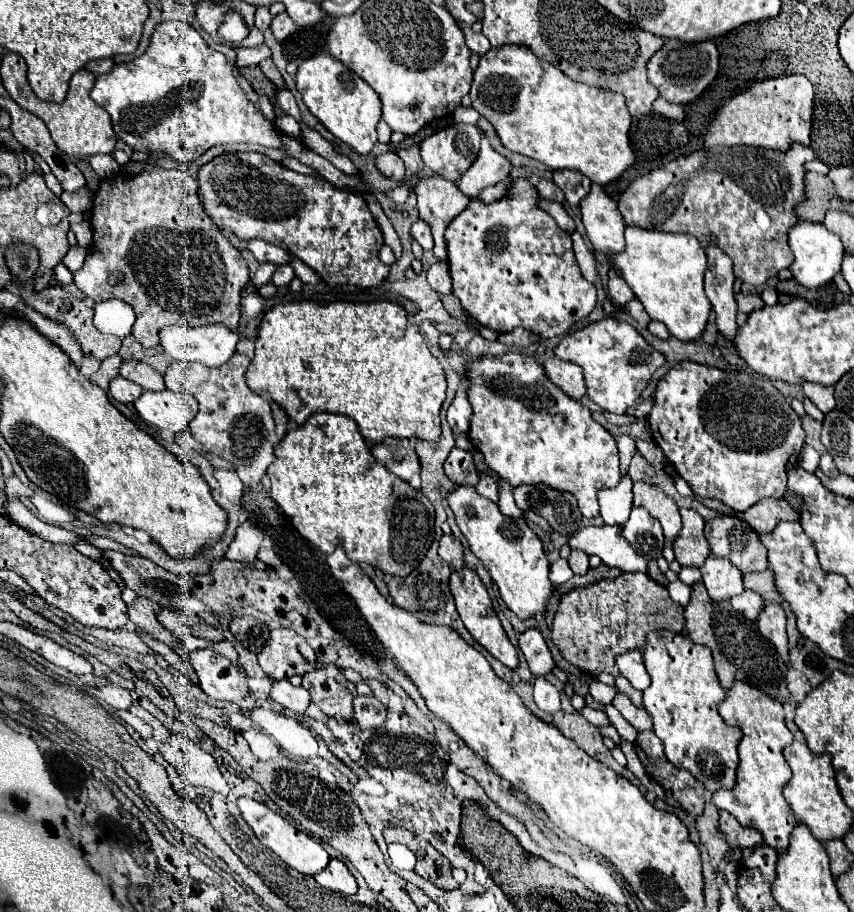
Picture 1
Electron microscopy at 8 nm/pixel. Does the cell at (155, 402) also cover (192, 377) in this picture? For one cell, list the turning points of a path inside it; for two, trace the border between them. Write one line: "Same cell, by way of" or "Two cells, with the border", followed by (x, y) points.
Two cells, with the border (167, 388), (175, 392), (191, 393), (196, 398), (196, 401), (198, 401), (199, 409), (197, 410), (196, 417), (190, 423), (190, 427)

